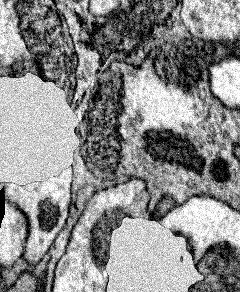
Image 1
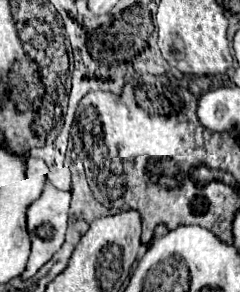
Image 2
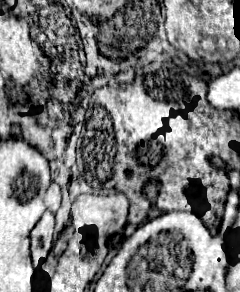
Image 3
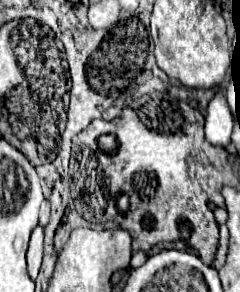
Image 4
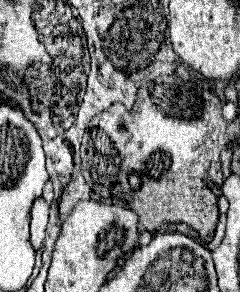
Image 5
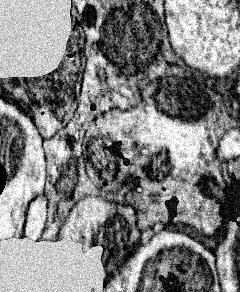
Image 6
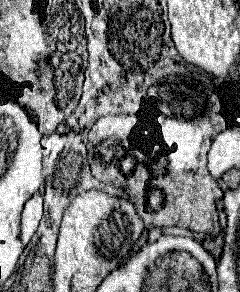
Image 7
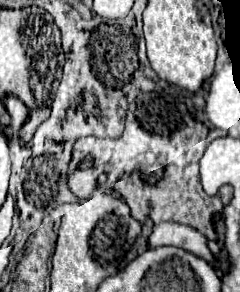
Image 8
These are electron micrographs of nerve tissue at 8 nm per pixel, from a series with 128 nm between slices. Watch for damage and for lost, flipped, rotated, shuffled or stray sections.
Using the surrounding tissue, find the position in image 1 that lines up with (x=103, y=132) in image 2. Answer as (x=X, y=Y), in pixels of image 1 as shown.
(x=122, y=106)

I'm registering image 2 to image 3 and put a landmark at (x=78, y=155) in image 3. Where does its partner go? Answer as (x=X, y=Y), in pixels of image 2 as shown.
(x=89, y=169)

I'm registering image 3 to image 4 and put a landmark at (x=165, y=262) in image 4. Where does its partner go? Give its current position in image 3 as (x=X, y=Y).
(x=162, y=227)

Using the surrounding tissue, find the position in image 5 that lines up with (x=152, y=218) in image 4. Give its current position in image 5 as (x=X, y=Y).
(x=159, y=201)

